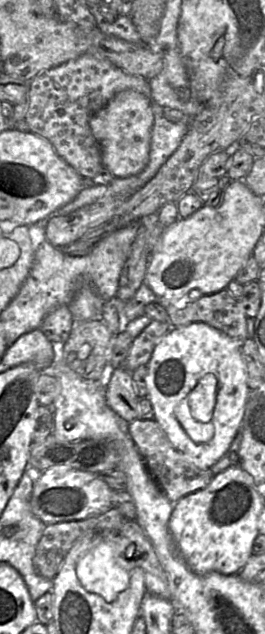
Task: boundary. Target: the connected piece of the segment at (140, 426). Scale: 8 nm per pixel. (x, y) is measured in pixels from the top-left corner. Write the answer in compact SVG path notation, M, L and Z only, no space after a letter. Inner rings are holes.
M136 419L128 425L128 433L162 493L172 503L205 488L213 479L211 469L200 469L177 451L168 441L159 424L154 420Z

